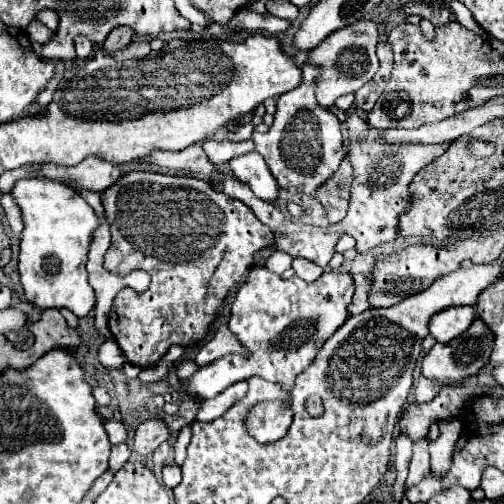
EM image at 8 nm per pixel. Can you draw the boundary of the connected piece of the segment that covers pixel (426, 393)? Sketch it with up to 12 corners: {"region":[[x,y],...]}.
{"region":[[420,376],[416,402],[430,402],[440,388]]}

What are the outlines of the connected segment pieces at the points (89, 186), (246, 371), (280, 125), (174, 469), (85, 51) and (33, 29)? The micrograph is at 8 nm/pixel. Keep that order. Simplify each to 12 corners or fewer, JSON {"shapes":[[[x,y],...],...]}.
{"shapes":[[[88,156],[70,168],[46,164],[42,176],[102,192],[122,164]],[[252,268],[232,302],[246,354],[198,368],[188,394],[248,376],[284,390],[348,320],[354,280]],[[319,68],[278,98],[254,136],[278,184],[314,192],[346,158]],[[164,466],[164,484],[168,488],[180,482],[180,468]],[[76,36],[76,56],[90,58],[94,44],[86,36]],[[38,20],[28,26],[30,42],[48,42],[52,30]]]}

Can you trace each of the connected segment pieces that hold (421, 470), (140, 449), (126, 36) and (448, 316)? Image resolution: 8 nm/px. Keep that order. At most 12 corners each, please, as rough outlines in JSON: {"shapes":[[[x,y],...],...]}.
{"shapes":[[[428,440],[414,444],[406,480],[424,480],[430,472]],[[160,418],[142,422],[134,432],[134,450],[152,454],[170,438]],[[118,26],[104,40],[106,52],[122,50],[136,36],[134,28]],[[454,306],[430,320],[430,334],[448,344],[464,334],[472,306]]]}

